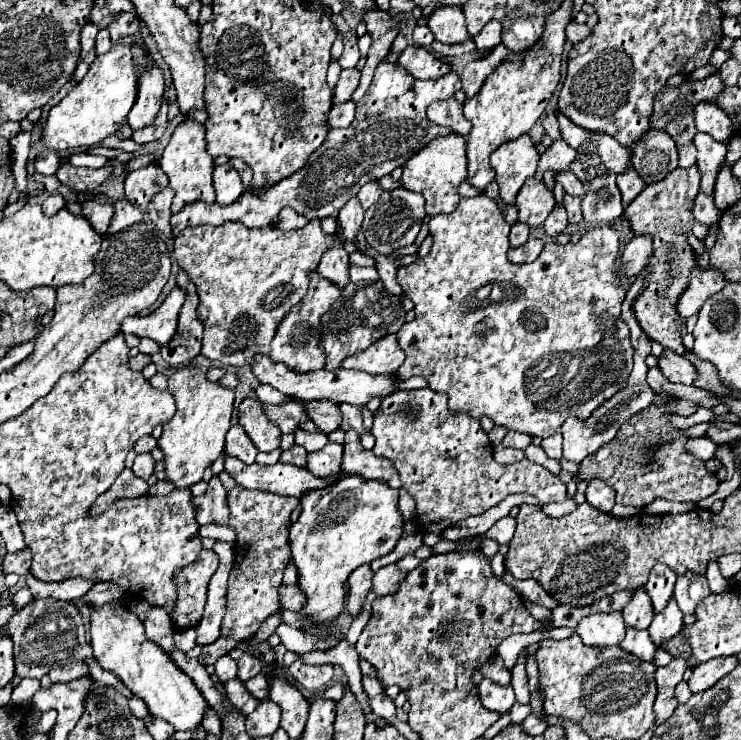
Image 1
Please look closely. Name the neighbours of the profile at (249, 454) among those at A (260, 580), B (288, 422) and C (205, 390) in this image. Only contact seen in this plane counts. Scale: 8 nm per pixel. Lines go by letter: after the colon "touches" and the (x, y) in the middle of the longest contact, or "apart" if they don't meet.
A: apart
B: apart
C: touches (225, 437)

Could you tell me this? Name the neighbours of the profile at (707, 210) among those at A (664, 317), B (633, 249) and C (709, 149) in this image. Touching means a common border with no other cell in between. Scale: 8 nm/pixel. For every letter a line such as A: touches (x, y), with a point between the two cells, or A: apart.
A: touches (694, 203)
B: apart
C: touches (705, 193)

